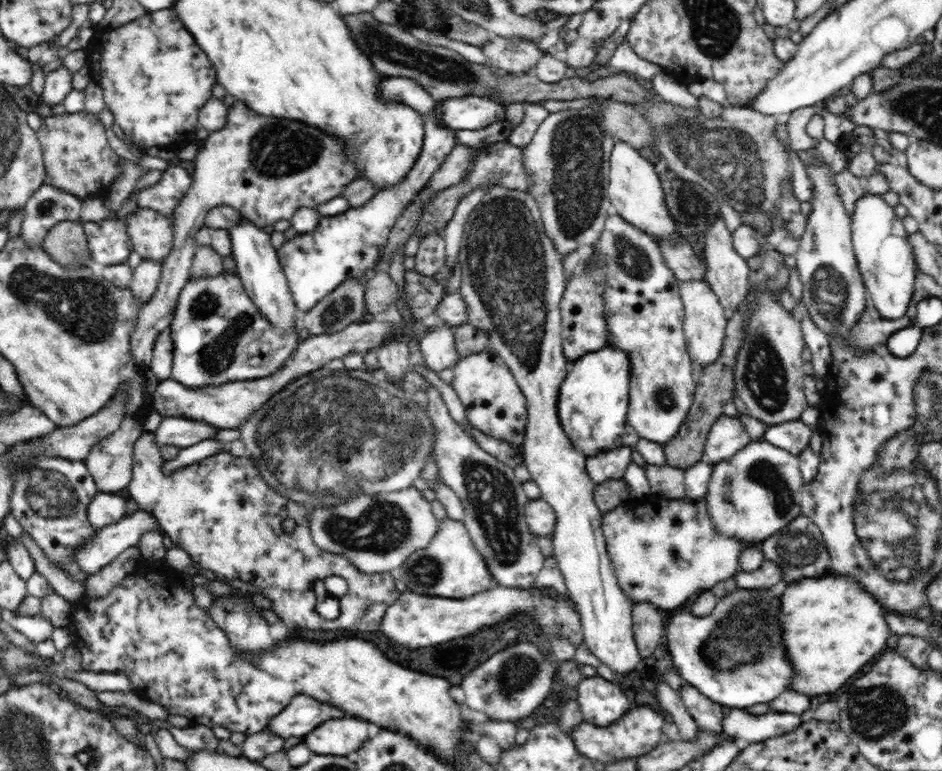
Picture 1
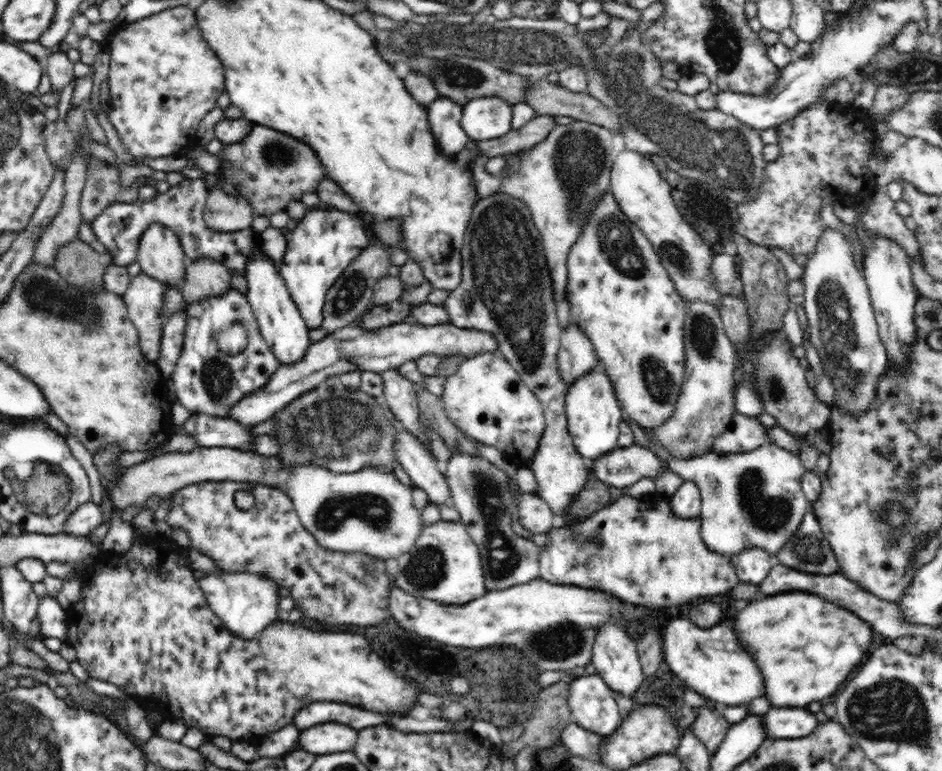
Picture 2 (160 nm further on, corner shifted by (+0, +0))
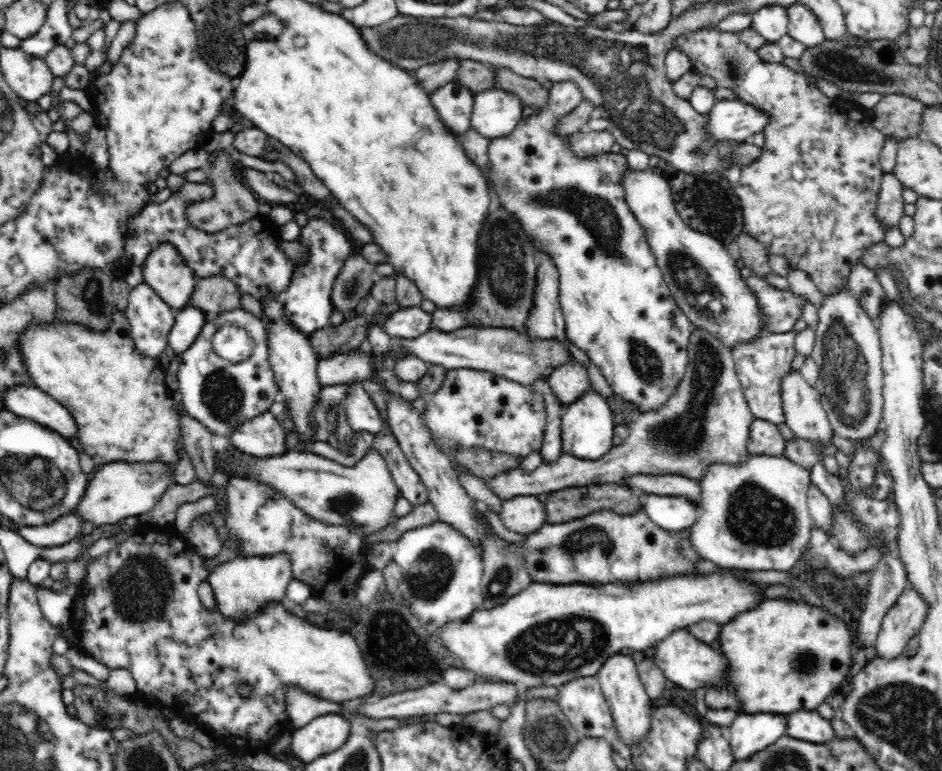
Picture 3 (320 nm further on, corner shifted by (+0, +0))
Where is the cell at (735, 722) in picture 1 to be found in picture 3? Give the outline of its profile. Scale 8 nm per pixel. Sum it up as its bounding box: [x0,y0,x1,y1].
[784,709,837,744]

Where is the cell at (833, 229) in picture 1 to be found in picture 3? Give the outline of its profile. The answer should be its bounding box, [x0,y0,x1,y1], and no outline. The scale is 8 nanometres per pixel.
[812,284,883,441]

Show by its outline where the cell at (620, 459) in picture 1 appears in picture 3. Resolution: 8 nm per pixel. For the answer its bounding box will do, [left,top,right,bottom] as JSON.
[623,474,700,504]

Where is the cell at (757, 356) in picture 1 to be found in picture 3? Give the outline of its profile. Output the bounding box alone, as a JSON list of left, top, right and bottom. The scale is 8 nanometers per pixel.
[780,371,833,453]

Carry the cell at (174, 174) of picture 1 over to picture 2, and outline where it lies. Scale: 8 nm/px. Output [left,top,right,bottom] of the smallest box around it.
[92,178,260,277]

